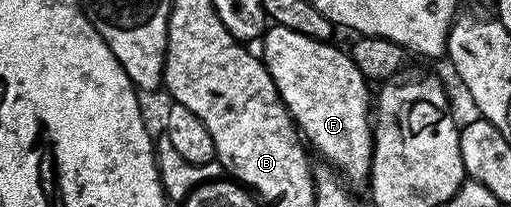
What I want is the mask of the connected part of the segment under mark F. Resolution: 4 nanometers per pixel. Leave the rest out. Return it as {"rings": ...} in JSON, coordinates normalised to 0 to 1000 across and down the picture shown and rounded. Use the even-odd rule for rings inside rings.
{"rings":[[[552,121],[526,130],[513,179],[515,213],[515,300],[593,671],[609,710],[613,696],[634,749],[628,758],[648,792],[675,874],[718,874],[728,826],[732,710],[732,599],[724,575],[724,546],[732,522],[732,464],[726,440],[720,449],[722,391],[703,348],[687,266],[675,237],[671,251],[669,237],[656,232],[650,203],[616,193]]]}

